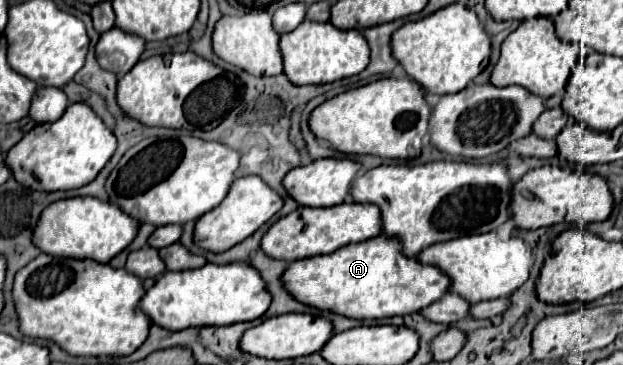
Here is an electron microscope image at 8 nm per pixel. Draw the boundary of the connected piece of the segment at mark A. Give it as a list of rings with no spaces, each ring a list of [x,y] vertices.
[[[381,234],[363,244],[347,244],[347,248],[327,256],[291,262],[287,272],[283,272],[283,284],[301,304],[347,318],[377,320],[419,312],[447,292],[449,278],[435,266],[423,266],[403,256],[399,240]]]

